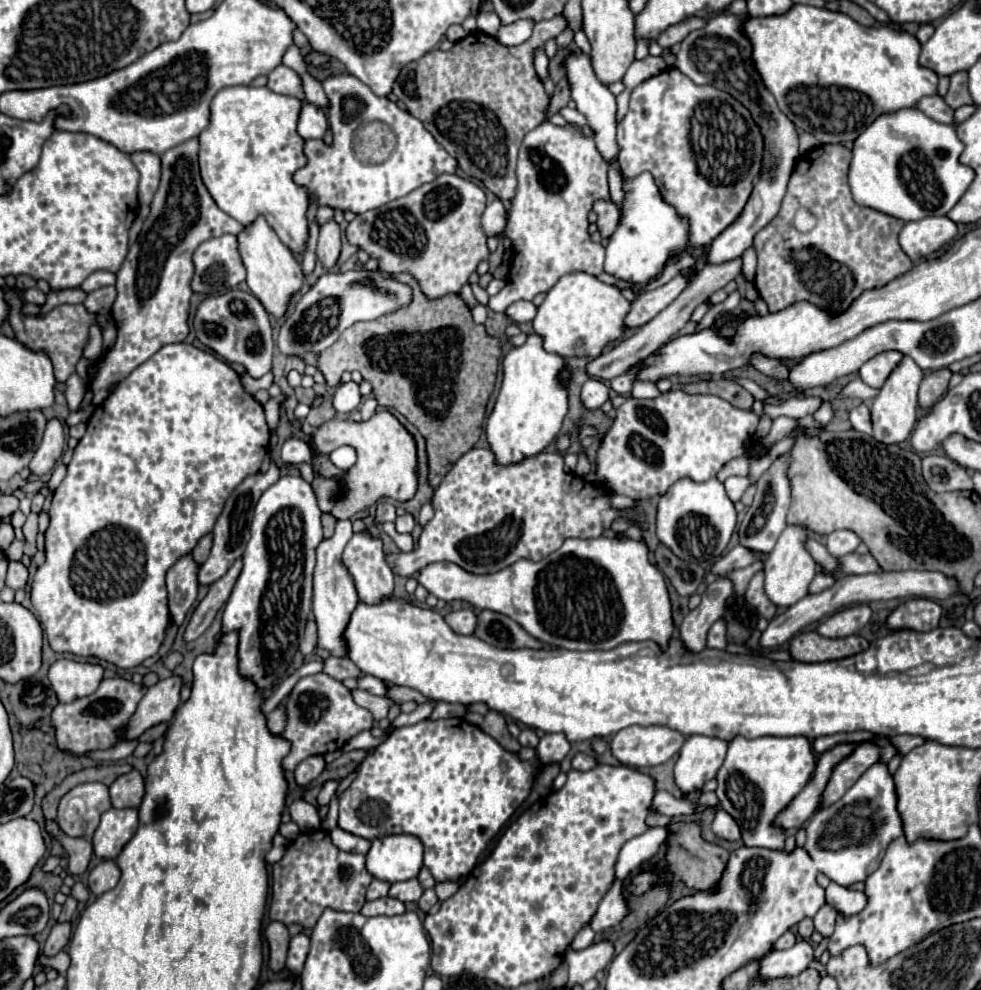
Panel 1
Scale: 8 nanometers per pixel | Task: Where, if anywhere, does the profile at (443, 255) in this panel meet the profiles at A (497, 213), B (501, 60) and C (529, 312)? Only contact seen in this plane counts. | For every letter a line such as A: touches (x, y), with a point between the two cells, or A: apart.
A: touches (481, 218)
B: touches (482, 186)
C: apart

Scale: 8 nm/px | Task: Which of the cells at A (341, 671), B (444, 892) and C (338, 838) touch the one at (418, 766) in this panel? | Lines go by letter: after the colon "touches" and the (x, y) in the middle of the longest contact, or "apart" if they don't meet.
A: apart
B: touches (447, 879)
C: touches (353, 833)

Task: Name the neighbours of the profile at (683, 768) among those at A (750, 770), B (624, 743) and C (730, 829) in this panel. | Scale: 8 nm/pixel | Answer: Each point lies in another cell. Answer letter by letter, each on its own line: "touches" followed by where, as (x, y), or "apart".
A: touches (723, 760)
B: touches (681, 746)
C: apart

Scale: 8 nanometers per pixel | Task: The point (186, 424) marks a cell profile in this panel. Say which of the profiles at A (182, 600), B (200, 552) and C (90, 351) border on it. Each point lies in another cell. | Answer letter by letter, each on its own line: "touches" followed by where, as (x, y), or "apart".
A: touches (166, 585)
B: touches (199, 539)
C: apart

